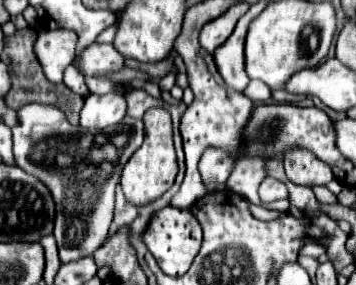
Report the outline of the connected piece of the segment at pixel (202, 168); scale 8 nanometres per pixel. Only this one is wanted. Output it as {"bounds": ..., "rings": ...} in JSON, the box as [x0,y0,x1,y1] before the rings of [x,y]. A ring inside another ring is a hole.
{"bounds":[199,149,233,193],"rings":[[[217,149],[205,151],[205,155],[199,161],[199,173],[203,177],[203,185],[207,193],[223,191],[231,169],[233,169],[233,161],[229,155]]]}

